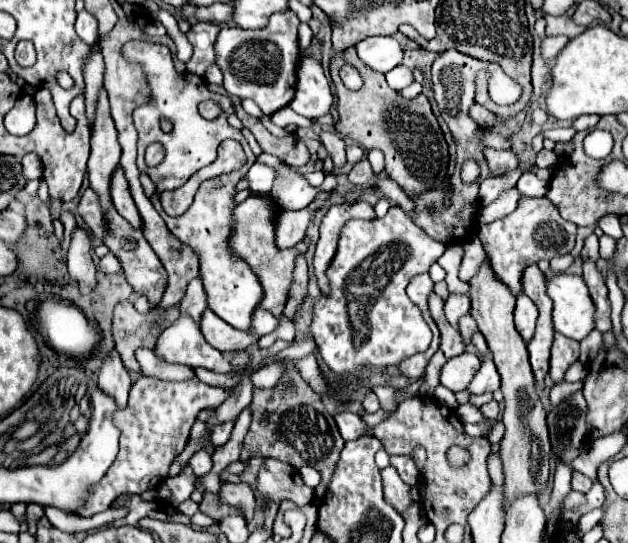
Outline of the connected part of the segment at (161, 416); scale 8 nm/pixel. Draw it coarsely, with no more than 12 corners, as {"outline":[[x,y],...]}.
{"outline":[[140,377],[82,517],[156,489],[230,389]]}

